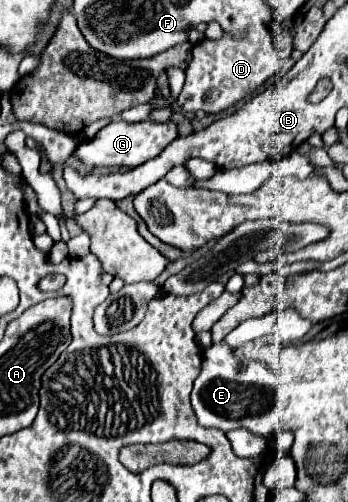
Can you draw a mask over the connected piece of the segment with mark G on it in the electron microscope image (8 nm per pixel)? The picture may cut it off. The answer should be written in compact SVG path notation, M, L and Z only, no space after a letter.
M112 121L96 137L86 139L78 145L74 155L78 155L90 167L138 167L164 151L164 147L176 139L176 127L172 123L154 123L154 121L140 121L140 123L126 123L126 121Z

